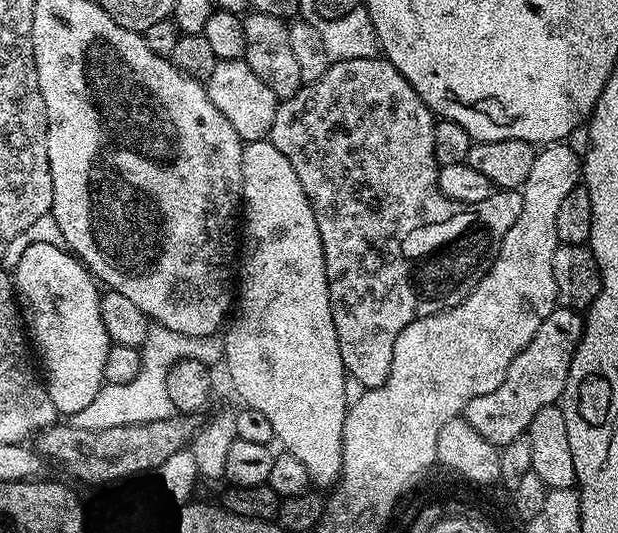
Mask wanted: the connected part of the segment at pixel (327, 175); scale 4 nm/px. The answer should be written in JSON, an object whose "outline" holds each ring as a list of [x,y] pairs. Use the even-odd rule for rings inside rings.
{"outline":[[[380,56],[365,60],[341,60],[332,62],[331,67],[321,76],[321,80],[300,86],[293,96],[282,99],[275,107],[273,128],[269,141],[285,155],[285,160],[293,164],[293,172],[297,172],[297,180],[301,180],[301,188],[305,188],[305,196],[309,196],[309,204],[313,208],[313,216],[317,220],[317,232],[321,232],[321,248],[325,252],[325,272],[329,284],[329,300],[333,312],[333,328],[337,328],[337,344],[341,348],[341,360],[348,375],[361,380],[366,389],[372,390],[387,379],[393,364],[393,344],[397,336],[409,323],[430,314],[439,314],[443,310],[453,308],[465,300],[473,292],[476,282],[480,282],[489,272],[491,262],[497,256],[501,240],[513,224],[517,224],[517,216],[521,216],[522,193],[519,190],[496,189],[489,200],[477,200],[477,204],[465,204],[452,198],[446,198],[439,190],[439,163],[435,161],[433,152],[433,128],[436,115],[417,96],[413,84],[397,72],[394,64]]]}

